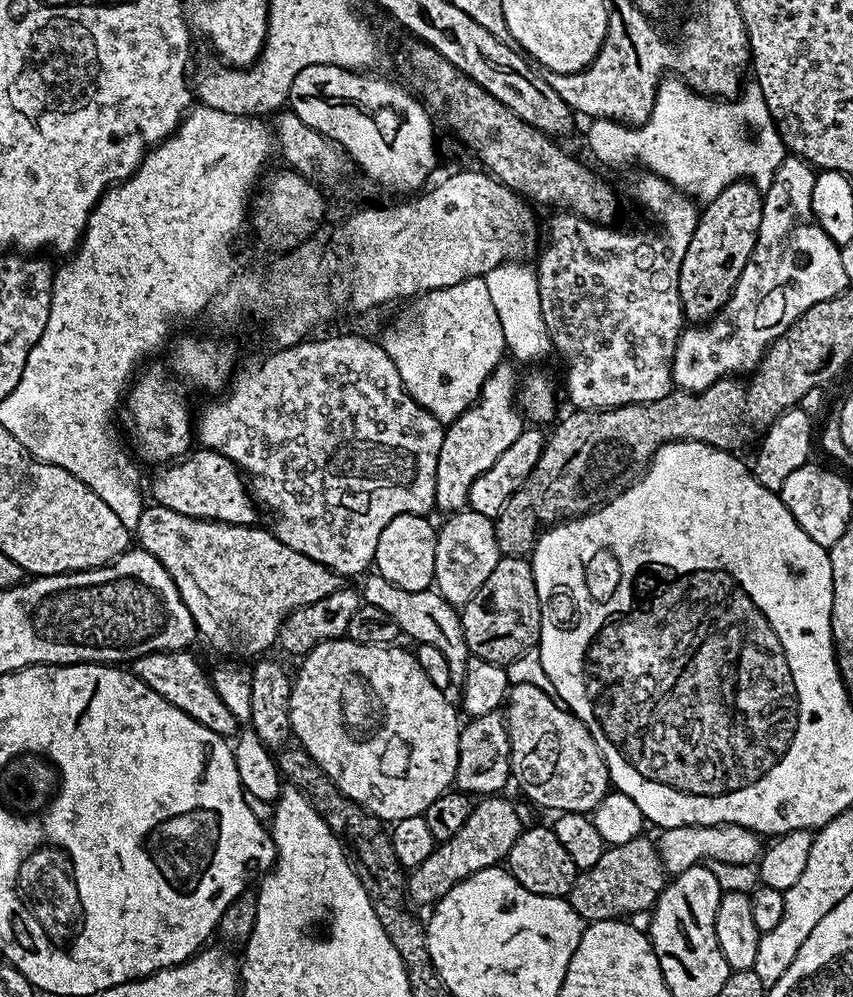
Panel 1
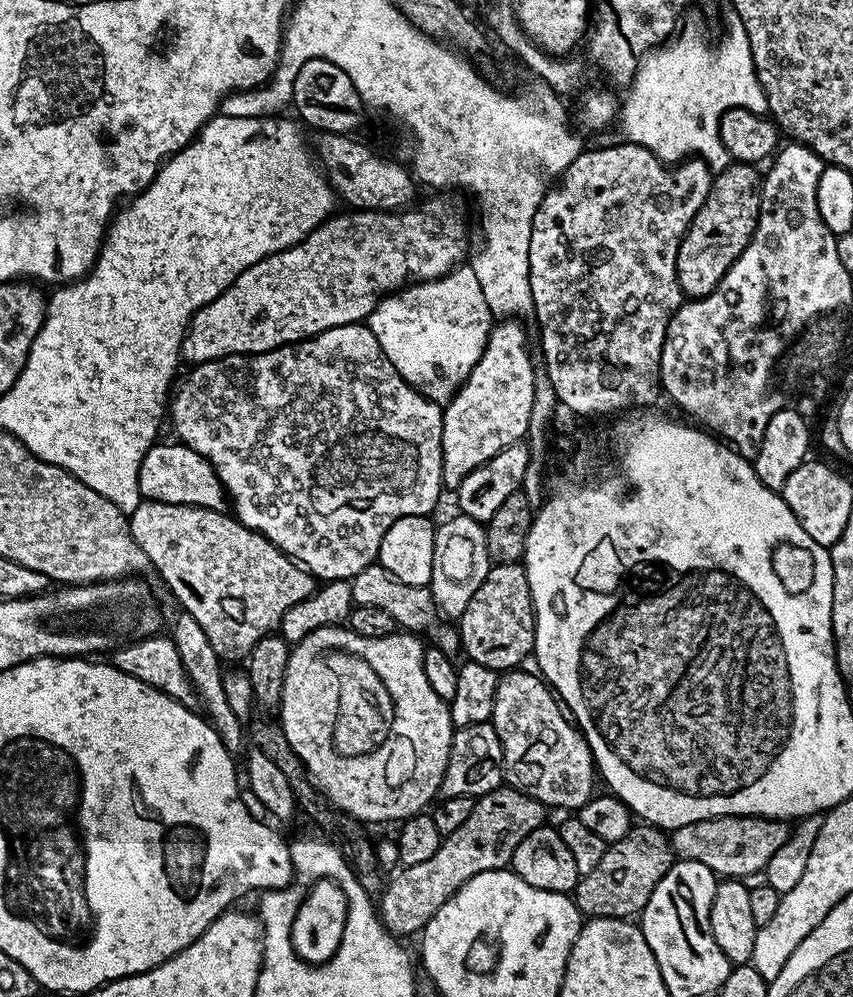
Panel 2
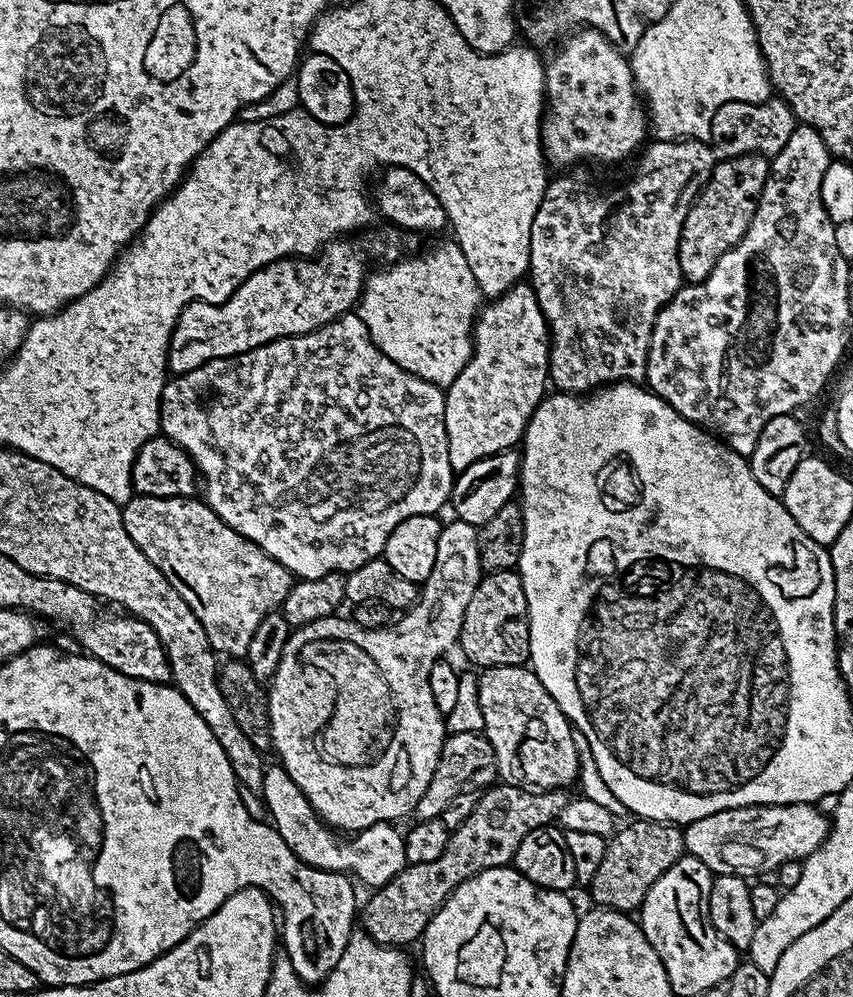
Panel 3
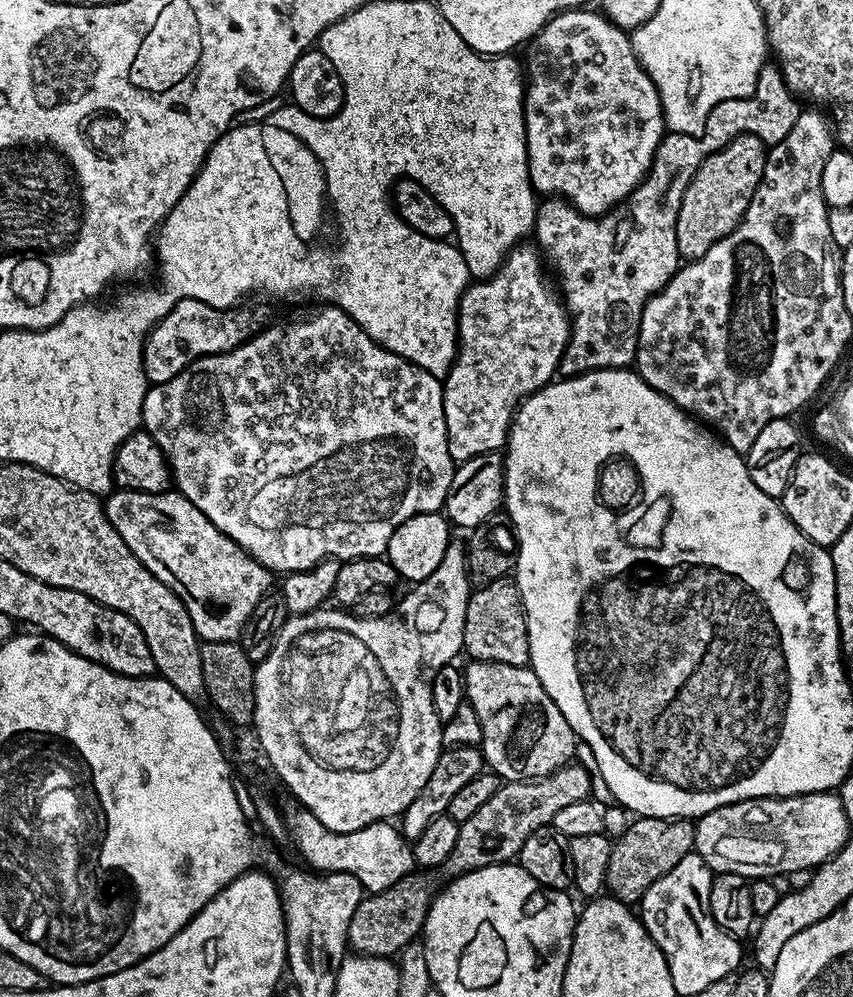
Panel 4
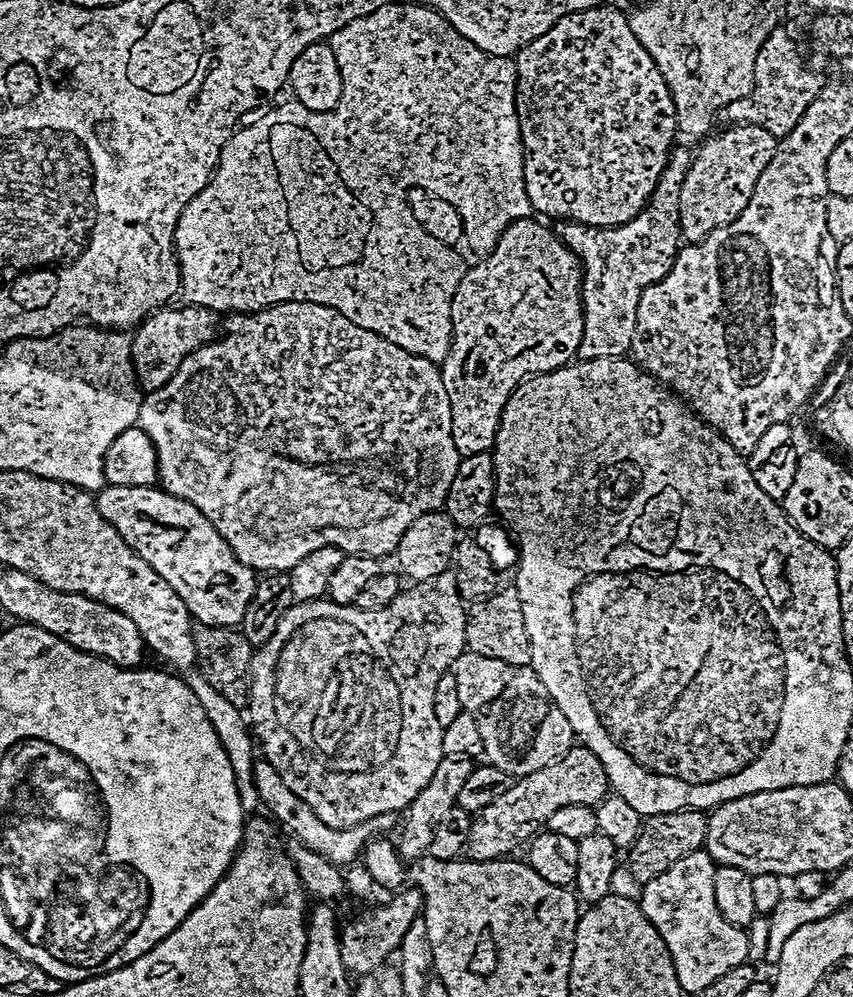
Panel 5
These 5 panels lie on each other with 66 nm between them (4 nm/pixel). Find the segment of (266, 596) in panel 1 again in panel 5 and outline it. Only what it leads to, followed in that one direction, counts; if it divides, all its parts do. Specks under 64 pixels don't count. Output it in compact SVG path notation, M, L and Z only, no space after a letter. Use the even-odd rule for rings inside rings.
M107 485L95 493L96 509L118 530L118 534L156 573L182 598L188 615L197 625L210 628L236 628L246 614L246 606L258 579L257 573L248 568L232 553L227 542L214 530L214 526L190 502L166 492L159 486Z

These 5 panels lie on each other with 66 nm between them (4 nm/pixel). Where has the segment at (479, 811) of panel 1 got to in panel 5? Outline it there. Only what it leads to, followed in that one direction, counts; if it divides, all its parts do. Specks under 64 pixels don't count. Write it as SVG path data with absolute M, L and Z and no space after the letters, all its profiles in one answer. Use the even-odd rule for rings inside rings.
M573 746L568 753L534 774L513 779L506 794L494 798L490 806L475 813L470 826L470 838L464 852L469 860L499 860L513 855L516 847L527 845L537 832L547 825L550 814L562 806L596 806L609 795L608 775L602 762L591 750ZM397 891L388 900L388 904L380 904L377 908L368 908L357 920L352 920L348 925L339 929L340 958L345 973L353 977L375 973L381 967L388 955L390 957L399 949L402 938L406 935L411 922L419 917L422 912L422 896L419 891Z

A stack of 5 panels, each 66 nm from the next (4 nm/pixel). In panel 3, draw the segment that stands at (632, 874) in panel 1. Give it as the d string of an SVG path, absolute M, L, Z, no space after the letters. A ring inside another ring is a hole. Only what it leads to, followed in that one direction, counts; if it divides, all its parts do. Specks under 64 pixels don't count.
M639 818L631 821L619 829L608 840L606 858L598 868L598 874L592 879L590 891L597 905L601 908L613 908L615 912L625 914L635 913L644 904L646 894L658 878L674 862L685 855L684 833L677 825L658 820L642 820Z

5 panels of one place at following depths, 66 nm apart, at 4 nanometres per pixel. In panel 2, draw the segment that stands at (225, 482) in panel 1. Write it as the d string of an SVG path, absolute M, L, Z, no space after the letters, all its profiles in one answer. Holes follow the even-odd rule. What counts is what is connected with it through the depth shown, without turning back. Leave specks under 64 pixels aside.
M179 442L153 444L146 458L142 458L142 466L138 470L138 486L144 500L217 510L223 509L226 504L224 483L212 468L212 463L202 458L202 454L198 454L190 446Z

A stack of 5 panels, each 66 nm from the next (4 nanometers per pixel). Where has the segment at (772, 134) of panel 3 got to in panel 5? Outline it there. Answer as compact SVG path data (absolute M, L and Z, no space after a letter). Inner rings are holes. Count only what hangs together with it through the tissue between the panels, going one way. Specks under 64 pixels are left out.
M776 26L768 33L754 58L754 82L750 94L721 108L718 116L719 119L728 120L724 122L729 125L757 124L762 126L762 130L770 130L770 134L782 138L790 130L794 130L821 87L819 74L808 68L799 46L788 37L786 29Z

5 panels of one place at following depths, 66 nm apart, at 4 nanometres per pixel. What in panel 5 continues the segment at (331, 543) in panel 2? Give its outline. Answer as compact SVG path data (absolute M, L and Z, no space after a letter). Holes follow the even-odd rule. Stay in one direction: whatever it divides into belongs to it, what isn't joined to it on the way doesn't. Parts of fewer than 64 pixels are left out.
M305 300L272 304L255 314L232 314L227 320L228 333L225 336L223 333L215 342L191 352L161 388L141 399L138 426L148 435L156 451L159 487L195 506L212 523L214 530L218 530L237 559L260 574L287 573L289 568L302 562L306 554L322 546L334 546L346 554L377 558L384 558L387 552L388 555L395 553L402 534L419 516L443 509L450 482L454 482L454 474L462 459L454 446L450 402L444 393L439 367L362 326L354 326L350 318L338 314L338 310L330 306ZM275 456L300 464L300 488L276 488L275 478L268 476L268 463Z

